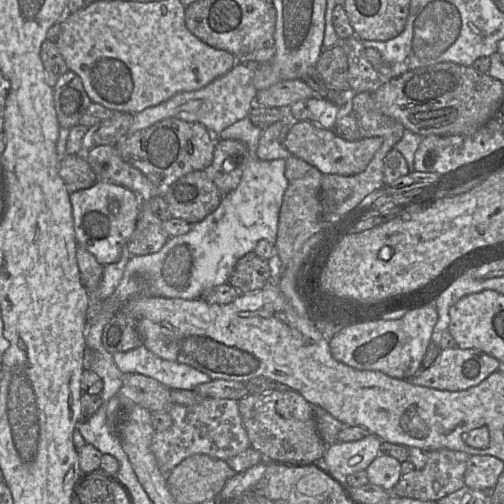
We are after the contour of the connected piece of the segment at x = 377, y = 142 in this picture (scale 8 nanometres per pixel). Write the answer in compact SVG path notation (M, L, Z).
M309 120L292 121L287 127L283 144L291 155L316 167L322 174L354 175L366 169L383 143L380 137L347 141Z

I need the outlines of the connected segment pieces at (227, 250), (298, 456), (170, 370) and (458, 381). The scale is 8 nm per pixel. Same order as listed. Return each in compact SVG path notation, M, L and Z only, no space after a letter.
M246 117L215 135L223 140L242 141L248 148L248 158L239 185L223 195L218 207L203 220L193 224L186 234L169 237L158 252L131 256L109 300L123 304L134 296L185 300L200 298L205 291L227 283L236 262L254 251L259 240L276 243L279 212L288 186L285 177L286 159L263 161L258 158L257 147L262 131Z
M273 390L266 394L248 394L238 400L239 412L251 447L268 461L318 464L328 445L322 440L314 419L313 406L297 391Z
M142 343L126 352L115 352L113 360L121 373L139 373L152 377L169 389L193 390L212 379L198 369L179 362L165 360Z
M456 347L442 349L430 367L421 369L416 375L407 380L416 386L445 391L462 391L480 384L489 375L502 367L502 364L495 357L481 350Z

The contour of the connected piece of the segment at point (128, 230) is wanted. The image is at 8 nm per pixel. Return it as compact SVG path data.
M98 180L88 189L71 193L70 202L77 244L91 253L102 266L117 262L123 246L135 231L140 197L128 188Z

